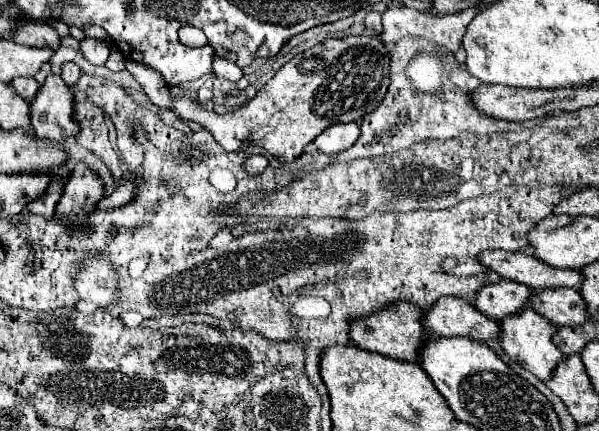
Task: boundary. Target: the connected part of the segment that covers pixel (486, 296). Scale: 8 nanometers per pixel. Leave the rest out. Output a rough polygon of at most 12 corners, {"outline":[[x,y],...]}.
{"outline":[[511,281],[483,285],[473,307],[499,321],[527,305],[531,289]]}

